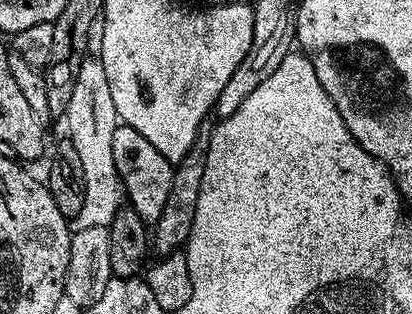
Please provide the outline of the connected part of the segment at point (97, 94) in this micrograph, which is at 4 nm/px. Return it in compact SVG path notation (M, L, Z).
M97 20L92 23L91 35L87 43L89 52L94 54L94 57L93 55L84 57L69 92L69 108L64 113L66 125L70 128L68 140L76 147L76 155L80 155L80 163L84 167L84 207L76 218L78 229L101 225L108 227L124 205L124 190L110 154L112 123L118 121L118 112L116 103L112 103L112 91L108 91L108 75L104 75L102 59L98 56L102 51L103 39L104 27L101 20Z

